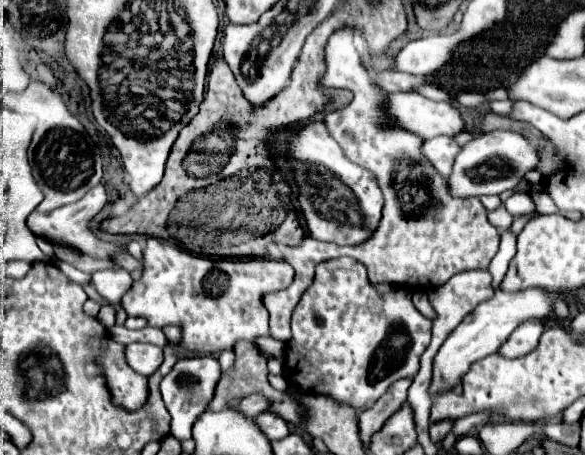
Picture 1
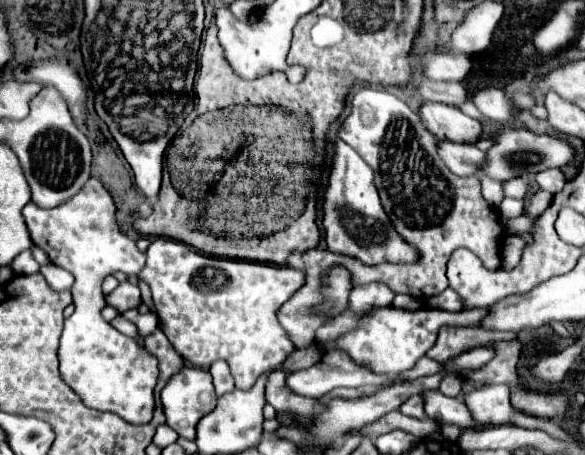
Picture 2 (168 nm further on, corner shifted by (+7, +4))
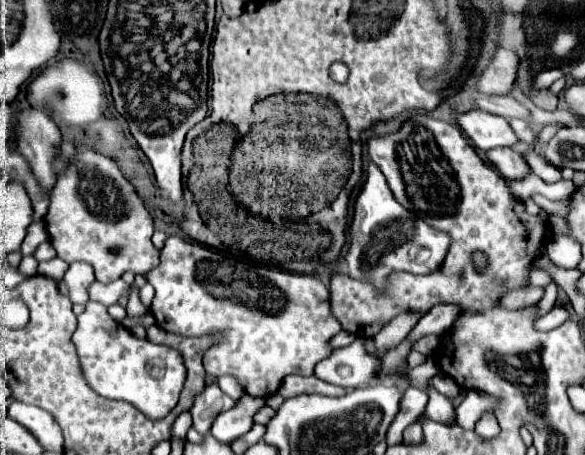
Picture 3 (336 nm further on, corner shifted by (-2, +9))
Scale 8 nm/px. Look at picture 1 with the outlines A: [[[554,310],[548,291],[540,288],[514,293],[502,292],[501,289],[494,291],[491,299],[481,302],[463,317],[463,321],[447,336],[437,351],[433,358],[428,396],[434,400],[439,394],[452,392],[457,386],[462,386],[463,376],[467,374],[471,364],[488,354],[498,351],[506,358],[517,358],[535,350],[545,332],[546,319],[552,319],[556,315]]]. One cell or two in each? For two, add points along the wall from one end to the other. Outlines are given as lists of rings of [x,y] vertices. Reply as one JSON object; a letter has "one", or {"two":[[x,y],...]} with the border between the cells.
{"A":{"two":[[545,320],[541,317],[526,319],[500,345],[498,350]]}}

